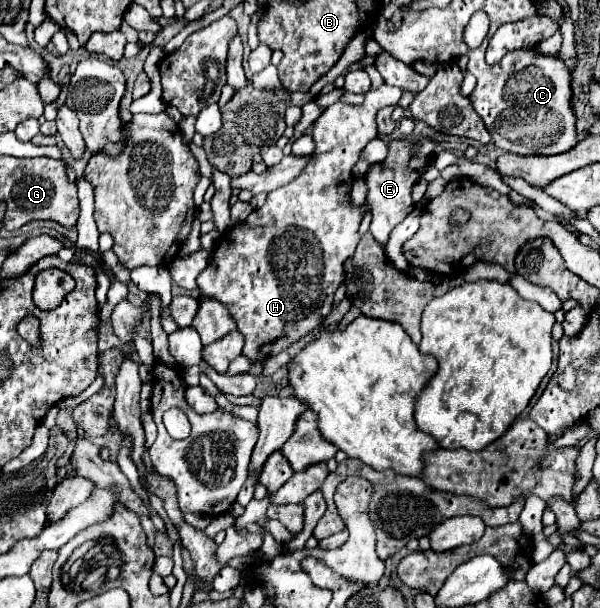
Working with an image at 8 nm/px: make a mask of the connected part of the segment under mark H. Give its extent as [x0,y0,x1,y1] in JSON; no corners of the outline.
[197,85,403,363]

